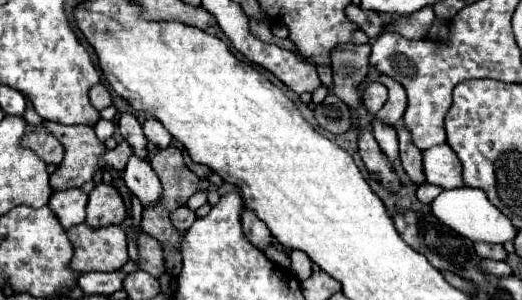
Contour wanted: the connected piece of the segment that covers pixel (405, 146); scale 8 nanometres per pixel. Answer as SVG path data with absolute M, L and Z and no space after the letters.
M396 127L396 131L398 131L398 139L400 139L400 161L402 161L402 167L404 167L404 171L410 177L412 183L422 185L426 181L424 179L424 169L422 169L422 151L412 145L410 133L404 127Z

